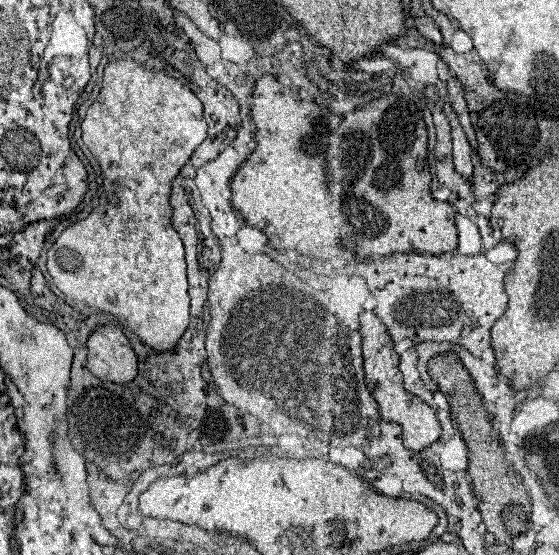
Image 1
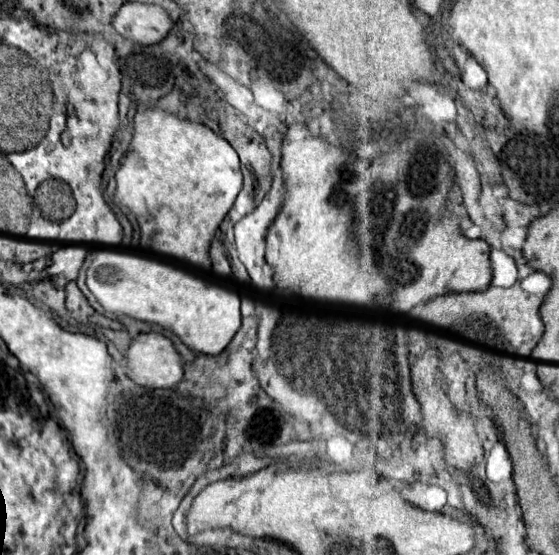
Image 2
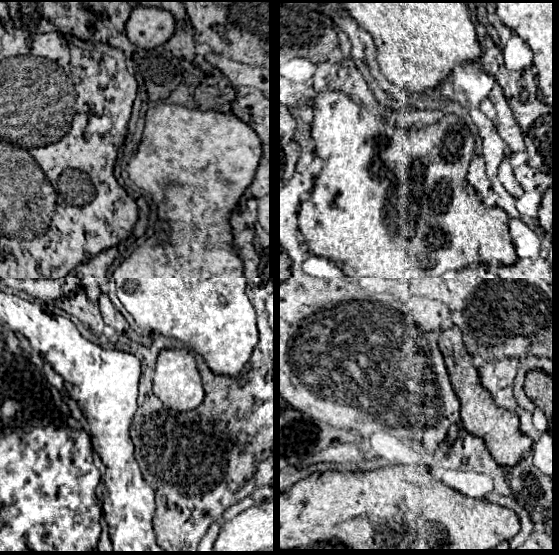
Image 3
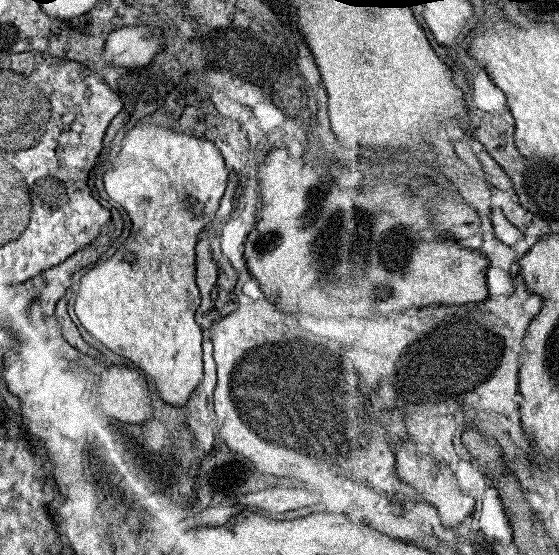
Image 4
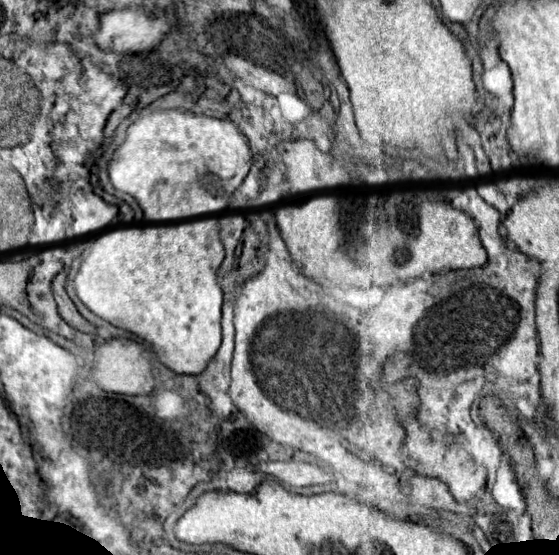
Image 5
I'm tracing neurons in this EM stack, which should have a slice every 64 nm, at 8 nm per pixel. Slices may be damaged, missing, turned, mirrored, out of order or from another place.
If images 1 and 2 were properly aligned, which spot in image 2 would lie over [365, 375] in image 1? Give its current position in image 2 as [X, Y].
[412, 377]

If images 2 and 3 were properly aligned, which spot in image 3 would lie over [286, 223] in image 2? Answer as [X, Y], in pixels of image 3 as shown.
[324, 194]

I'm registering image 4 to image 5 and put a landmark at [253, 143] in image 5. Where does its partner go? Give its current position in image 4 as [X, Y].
[227, 162]

